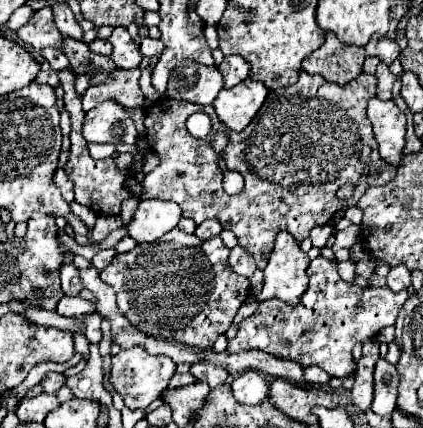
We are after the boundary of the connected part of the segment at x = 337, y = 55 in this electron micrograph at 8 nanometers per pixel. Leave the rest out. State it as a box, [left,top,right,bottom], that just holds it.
[303,31,363,85]

